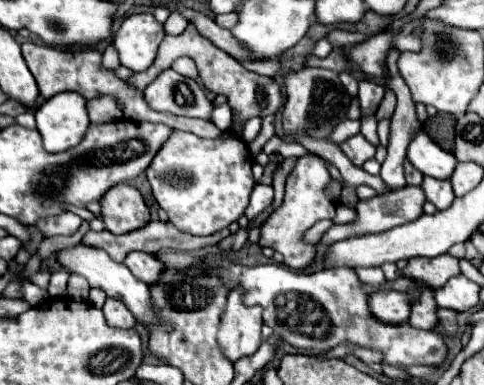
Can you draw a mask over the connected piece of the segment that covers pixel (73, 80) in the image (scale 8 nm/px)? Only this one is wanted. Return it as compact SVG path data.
M23 41L21 43L21 51L29 68L33 73L37 85L39 85L39 93L49 99L61 91L77 91L81 93L85 99L95 99L101 95L109 95L113 97L117 103L123 105L123 115L131 121L149 121L149 123L163 123L169 125L171 129L179 129L179 131L189 131L195 133L197 137L219 137L223 131L217 129L211 121L201 121L201 119L189 119L189 117L181 117L181 115L173 115L173 113L159 113L155 109L151 109L143 97L143 91L129 85L129 81L119 79L115 71L105 69L101 65L101 57L103 53L99 49L75 49L75 51L65 51L63 47L57 45L43 45L43 43L31 43L31 41Z

